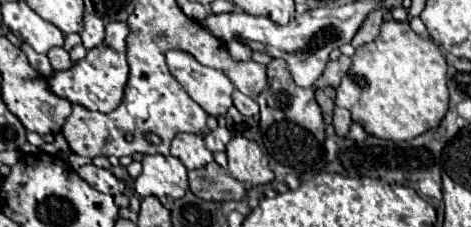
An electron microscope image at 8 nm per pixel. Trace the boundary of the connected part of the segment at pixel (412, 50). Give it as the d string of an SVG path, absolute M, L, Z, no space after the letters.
M390 18L382 24L380 36L360 46L352 56L352 66L336 88L336 106L346 108L352 114L352 122L360 124L372 136L394 142L412 140L422 132L436 128L448 112L450 96L446 88L446 68L446 58L432 40L414 34L408 22L398 22Z

